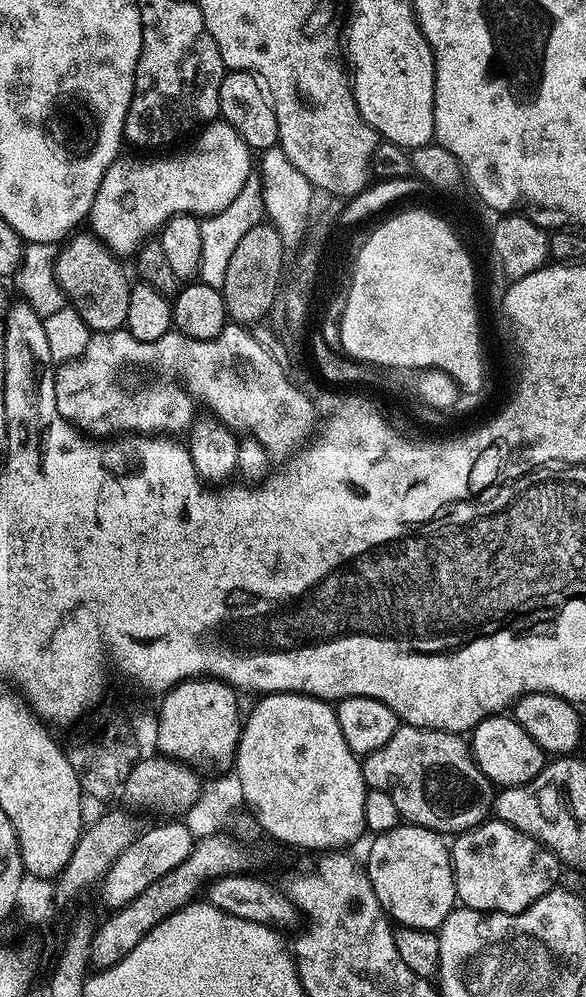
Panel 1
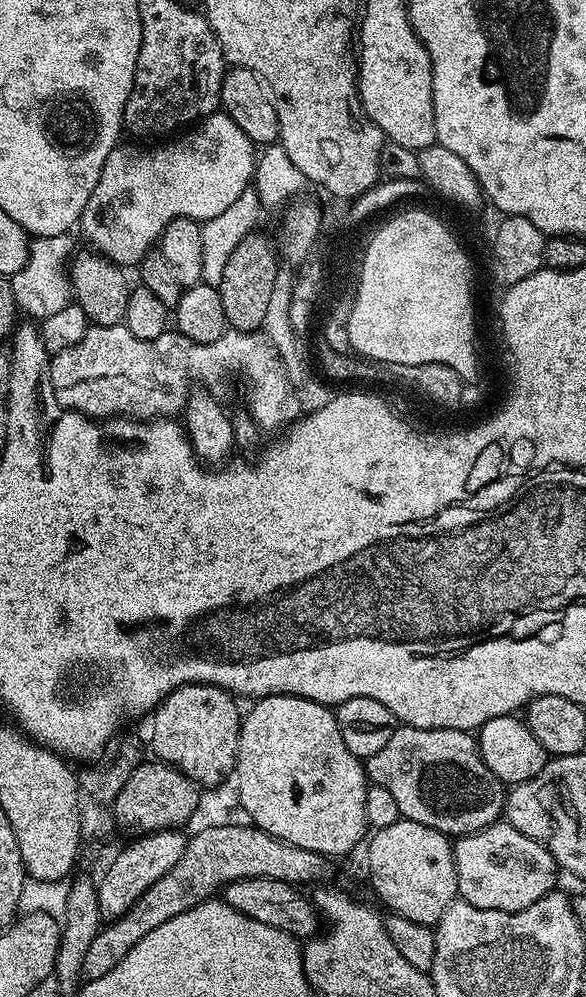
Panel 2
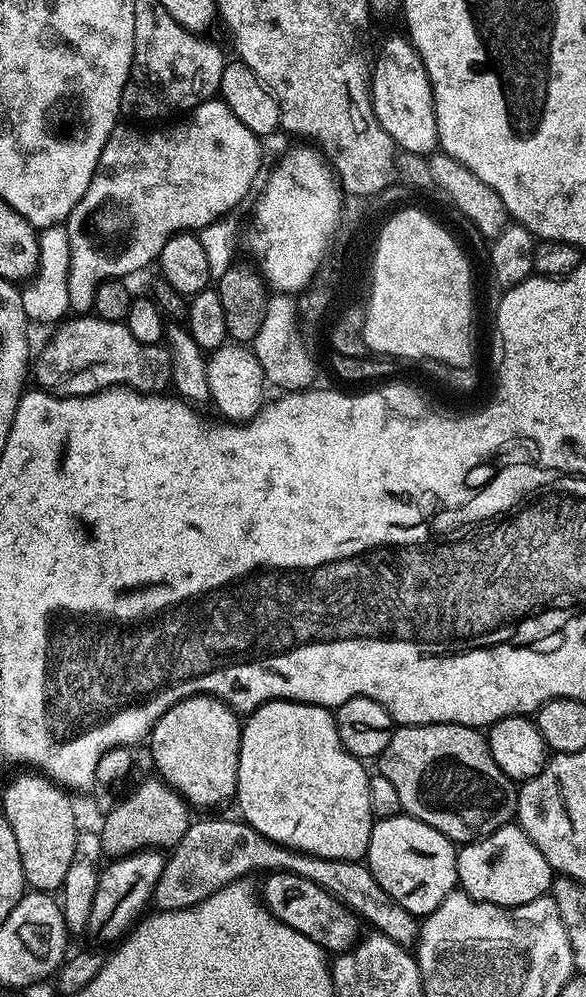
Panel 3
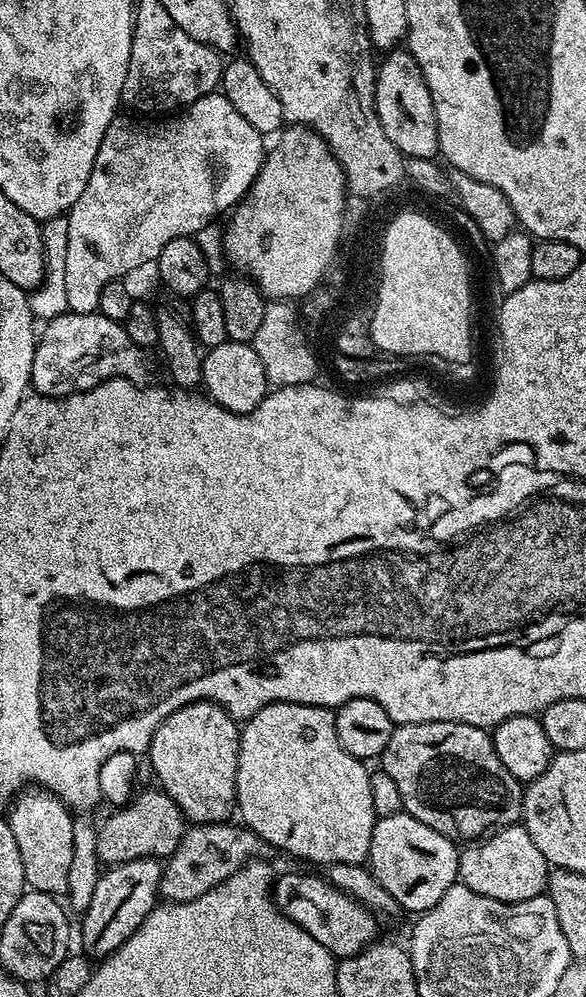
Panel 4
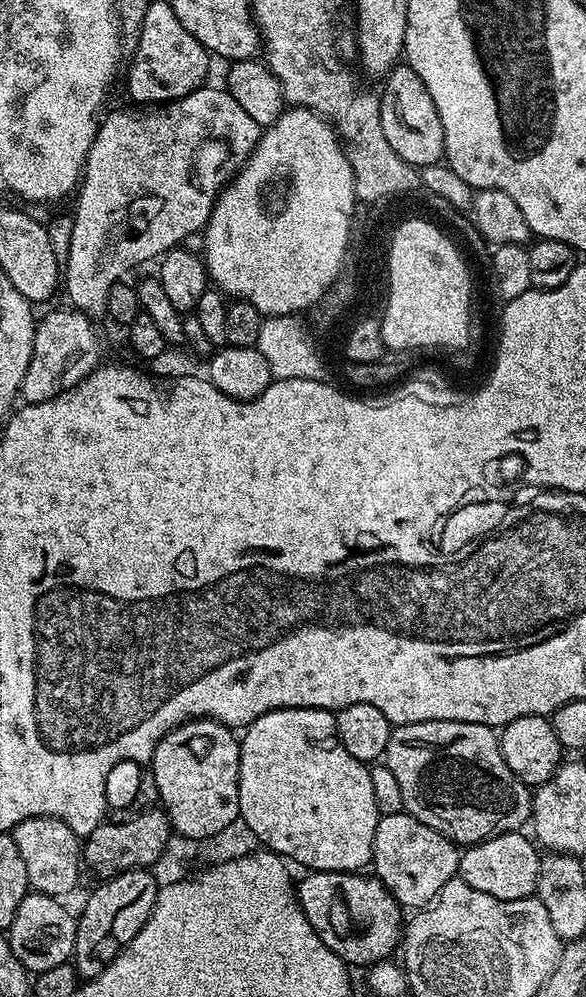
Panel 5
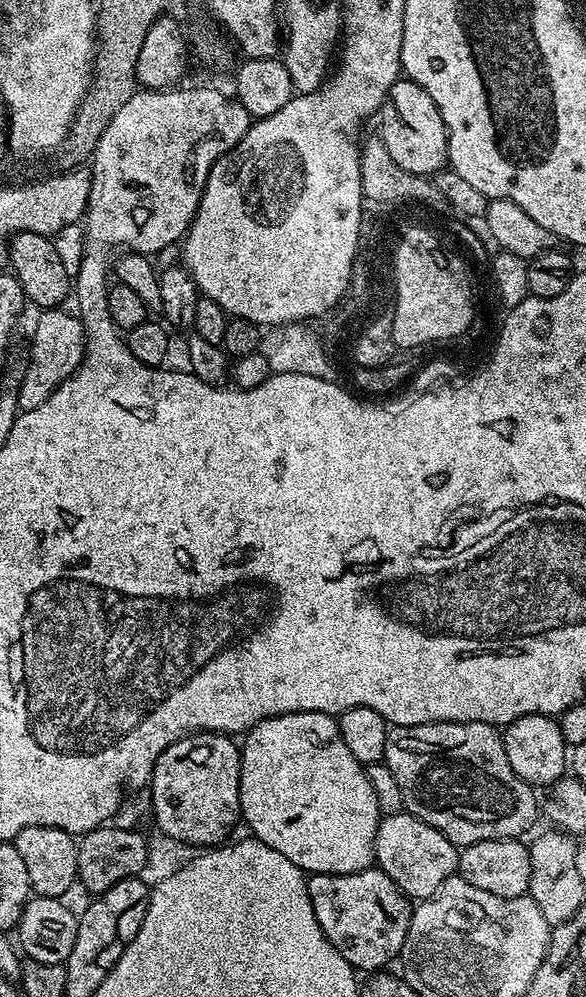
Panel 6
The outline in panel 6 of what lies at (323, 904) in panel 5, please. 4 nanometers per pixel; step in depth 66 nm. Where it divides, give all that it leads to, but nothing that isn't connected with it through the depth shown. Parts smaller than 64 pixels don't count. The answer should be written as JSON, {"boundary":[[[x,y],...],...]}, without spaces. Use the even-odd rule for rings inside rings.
{"boundary":[[[379,866],[354,874],[317,872],[309,875],[307,882],[310,906],[314,906],[314,918],[318,918],[322,934],[330,938],[330,946],[334,946],[352,968],[372,974],[387,969],[388,963],[399,957],[406,942],[413,905]]]}

